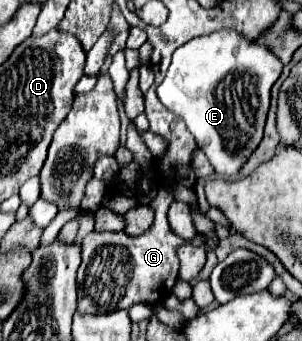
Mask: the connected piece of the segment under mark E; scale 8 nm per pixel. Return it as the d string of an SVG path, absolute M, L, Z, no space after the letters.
M221 29L211 35L191 39L179 49L175 49L167 75L163 83L157 87L157 97L167 109L177 113L185 121L187 129L197 141L197 147L205 151L211 165L215 167L215 173L231 177L239 173L239 169L255 151L255 147L259 145L263 137L271 87L279 79L281 69L283 69L283 63L267 47L255 41L249 41L247 37L239 35L233 29Z

